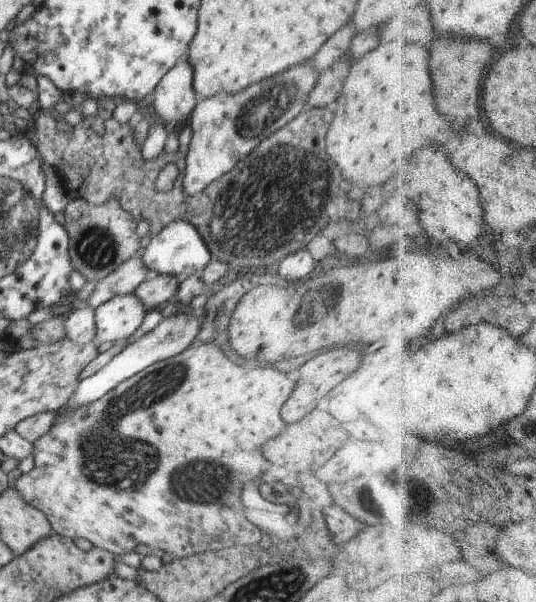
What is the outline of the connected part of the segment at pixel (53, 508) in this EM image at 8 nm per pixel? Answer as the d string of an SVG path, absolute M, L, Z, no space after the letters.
M198 343L190 345L184 352L176 356L167 358L162 362L146 367L139 373L132 375L109 390L103 397L97 398L89 405L80 407L79 409L70 409L51 426L51 429L41 436L36 442L33 442L34 450L34 467L29 473L24 473L17 480L16 488L20 491L21 497L28 501L32 506L44 511L49 518L50 524L56 534L65 537L86 538L92 542L94 548L107 550L117 560L114 563L114 573L127 580L139 580L139 572L142 569L150 569L156 572L163 564L158 557L144 558L139 566L127 565L120 560L123 555L129 554L140 548L140 544L151 546L154 550L164 550L170 552L174 559L180 557L191 557L192 555L204 552L198 550L198 540L206 542L206 546L227 546L231 547L232 534L222 536L218 534L216 538L212 534L206 534L206 530L202 528L202 522L198 520L198 512L196 506L184 498L178 496L178 484L244 484L246 486L246 472L250 478L256 478L264 472L270 470L270 462L266 462L266 458L262 456L262 444L270 438L274 438L276 434L280 434L280 430L284 428L284 422L280 418L280 408L282 404L288 400L290 392L294 390L296 382L290 380L284 372L274 370L274 368L260 368L260 366L244 366L236 364L226 356L226 349L221 348L216 343Z

